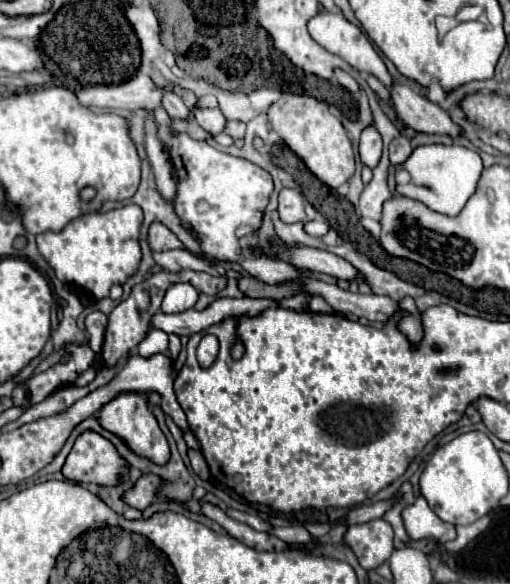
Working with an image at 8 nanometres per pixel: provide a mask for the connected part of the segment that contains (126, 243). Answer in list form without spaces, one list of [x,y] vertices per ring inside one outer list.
[[[125,205],[107,213],[87,213],[69,221],[61,231],[45,231],[37,235],[41,255],[55,269],[57,279],[73,287],[81,287],[95,299],[109,295],[113,285],[123,285],[129,275],[139,267],[141,247],[139,229],[143,223],[143,211],[137,205]]]

